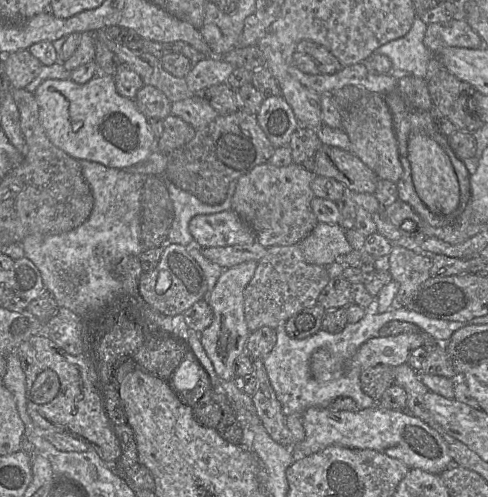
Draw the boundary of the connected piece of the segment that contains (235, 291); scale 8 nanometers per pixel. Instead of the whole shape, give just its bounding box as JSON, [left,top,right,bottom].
[200,260,258,381]

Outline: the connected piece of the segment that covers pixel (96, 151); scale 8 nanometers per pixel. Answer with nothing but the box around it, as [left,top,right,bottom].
[33,71,157,169]

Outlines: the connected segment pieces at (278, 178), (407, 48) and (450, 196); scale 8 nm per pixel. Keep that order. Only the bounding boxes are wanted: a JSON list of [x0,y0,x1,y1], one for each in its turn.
[[232,163,319,246],[374,16,432,79],[408,133,460,214]]

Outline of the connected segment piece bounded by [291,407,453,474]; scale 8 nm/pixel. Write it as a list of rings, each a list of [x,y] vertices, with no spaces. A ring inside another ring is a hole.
[[[372,407],[357,411],[331,411],[328,408],[309,408],[302,414],[305,439],[291,451],[296,457],[307,457],[329,446],[372,449],[396,458],[410,469],[440,474],[453,464],[449,448],[442,436],[420,418],[407,410]]]

